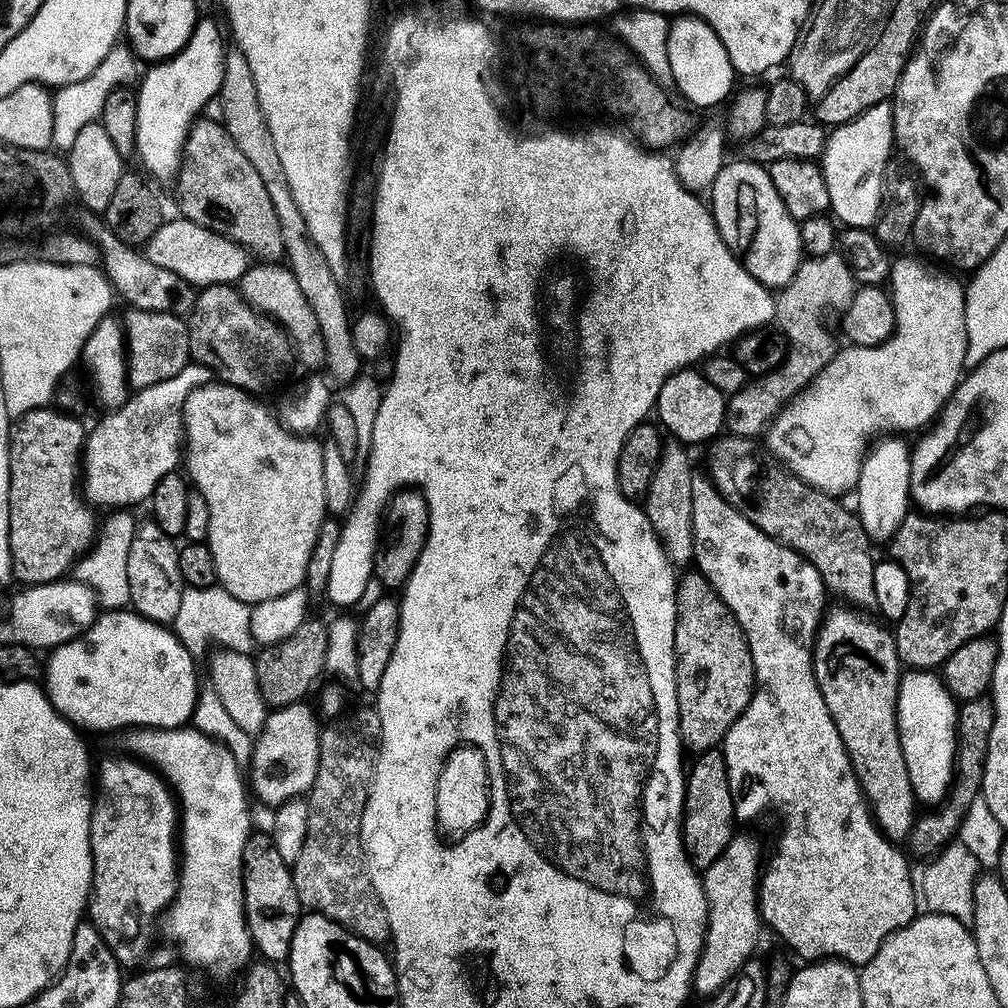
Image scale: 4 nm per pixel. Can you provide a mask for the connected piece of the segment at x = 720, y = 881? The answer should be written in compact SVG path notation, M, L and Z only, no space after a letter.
M733 835L726 850L708 868L703 869L704 898L708 904L708 928L704 945L692 975L692 987L700 998L711 998L747 960L753 959L760 940L758 885L762 875L760 848L752 836Z

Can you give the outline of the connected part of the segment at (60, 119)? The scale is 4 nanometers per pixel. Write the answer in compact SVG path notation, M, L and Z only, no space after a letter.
M117 43L110 50L96 68L94 74L90 74L81 83L70 83L57 89L52 99L53 108L53 145L62 152L66 152L74 144L75 137L82 127L95 123L101 110L104 109L106 98L115 88L127 85L136 74L137 57L129 45Z

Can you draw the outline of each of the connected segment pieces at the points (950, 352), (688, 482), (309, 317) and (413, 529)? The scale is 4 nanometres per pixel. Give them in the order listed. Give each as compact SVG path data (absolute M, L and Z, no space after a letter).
M912 256L895 257L891 261L888 292L895 310L895 330L891 338L876 347L841 347L811 384L777 412L763 433L763 447L788 471L819 492L833 498L843 497L843 492L851 493L860 477L860 467L870 441L879 434L908 434L904 432L927 427L939 415L963 377L966 356L965 287L962 282L960 284L936 272L932 268L934 266L928 264Z
M679 441L665 443L658 466L654 470L654 478L650 482L646 499L642 507L648 513L648 520L656 532L664 553L673 565L693 563L696 551L692 537L692 460L688 457L689 449Z
M256 262L238 282L240 293L251 308L257 312L271 316L288 334L292 341L294 356L308 367L308 370L320 370L325 367L326 346L322 342L322 334L318 330L318 318L314 318L314 310L310 310L310 302L306 302L306 294L302 294L302 286L298 286L298 278L290 269L280 262Z
M409 486L400 489L388 501L388 507L382 517L382 535L376 549L374 569L374 579L381 584L384 590L403 589L404 583L410 578L410 574L426 546L429 526L428 499L415 487Z

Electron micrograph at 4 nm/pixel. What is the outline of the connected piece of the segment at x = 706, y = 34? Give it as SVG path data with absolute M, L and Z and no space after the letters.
M691 14L677 15L671 21L669 68L671 83L696 108L712 108L720 103L723 105L733 95L732 83L738 80L738 73L732 69L730 54L726 54L726 46L722 46L722 38L714 34L712 27L702 17Z

